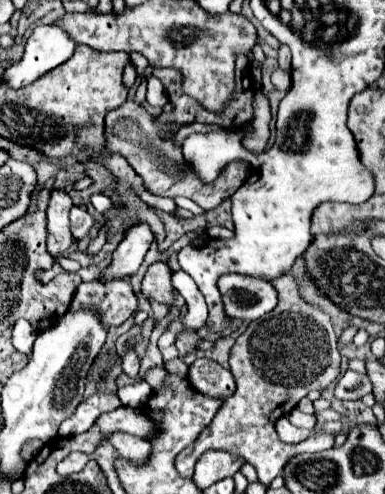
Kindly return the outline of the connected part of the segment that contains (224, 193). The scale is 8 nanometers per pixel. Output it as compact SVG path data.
M126 100L122 106L108 112L104 120L104 148L112 148L112 152L118 152L124 156L130 166L142 176L144 186L158 196L186 196L194 200L202 208L216 208L222 200L230 198L246 180L246 164L236 160L230 162L224 172L218 176L212 184L202 184L196 174L190 170L190 166L182 158L182 150L172 144L172 140L160 140L158 128L154 126L154 116L150 116L142 106L134 104L132 100Z

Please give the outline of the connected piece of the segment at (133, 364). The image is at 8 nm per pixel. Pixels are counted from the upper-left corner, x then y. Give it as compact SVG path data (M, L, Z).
M128 350L128 352L124 354L124 358L122 358L122 368L124 368L124 372L126 372L130 378L136 378L136 376L138 376L140 360L138 360L138 356L136 356L134 350Z

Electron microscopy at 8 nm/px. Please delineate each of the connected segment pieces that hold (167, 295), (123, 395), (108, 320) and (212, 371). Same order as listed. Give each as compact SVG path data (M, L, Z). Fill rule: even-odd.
M154 262L142 280L142 294L150 302L160 302L166 306L174 306L174 288L170 284L170 268L164 262Z
M136 380L136 382L132 382L130 386L124 386L124 388L118 390L120 402L122 402L124 406L134 406L134 408L144 406L144 404L148 402L150 394L152 394L152 388L150 388L148 382L144 382L144 380Z
M114 280L110 284L88 282L78 286L70 304L70 312L78 310L94 310L104 326L120 326L134 314L136 296L126 280Z
M208 358L194 360L194 364L190 366L188 380L204 396L220 398L222 402L226 402L236 392L234 376L230 370L222 366L210 366L210 364L212 362Z

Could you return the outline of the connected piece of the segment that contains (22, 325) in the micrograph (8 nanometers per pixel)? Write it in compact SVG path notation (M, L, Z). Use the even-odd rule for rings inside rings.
M24 319L17 320L12 328L11 341L15 349L24 354L30 354L38 333L34 327Z

